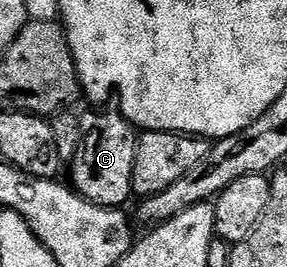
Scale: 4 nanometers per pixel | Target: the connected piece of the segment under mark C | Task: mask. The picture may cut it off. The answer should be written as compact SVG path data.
M121 112L114 113L90 113L81 118L82 142L76 148L75 157L68 162L70 169L69 184L74 192L79 193L85 201L91 201L105 209L116 209L125 206L125 201L132 197L132 167L136 163L136 147L138 146L139 134L135 126L131 125Z

